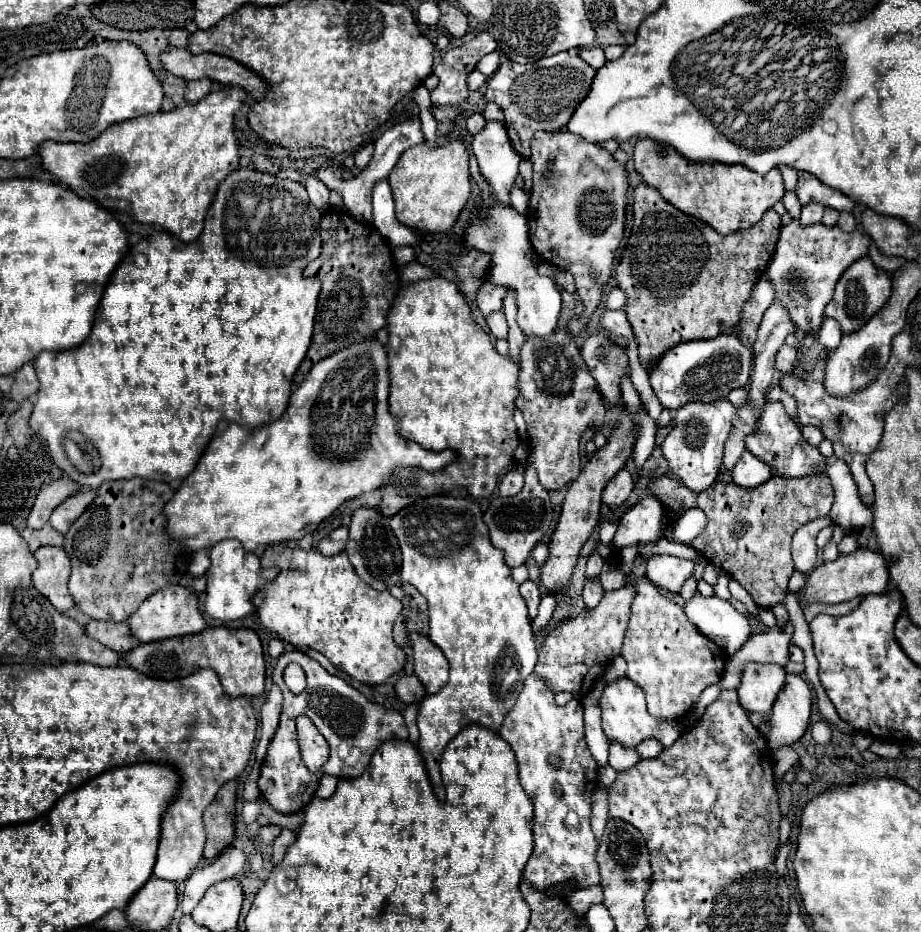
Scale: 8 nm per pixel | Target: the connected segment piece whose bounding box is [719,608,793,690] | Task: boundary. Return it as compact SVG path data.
M760 608L759 619L769 628L767 634L751 636L749 642L743 646L743 650L729 656L725 676L719 682L719 688L722 690L738 688L741 681L741 670L745 664L773 662L773 664L785 666L790 660L787 648L789 648L791 636L793 636L793 624L789 622L783 630L779 630L772 609Z

